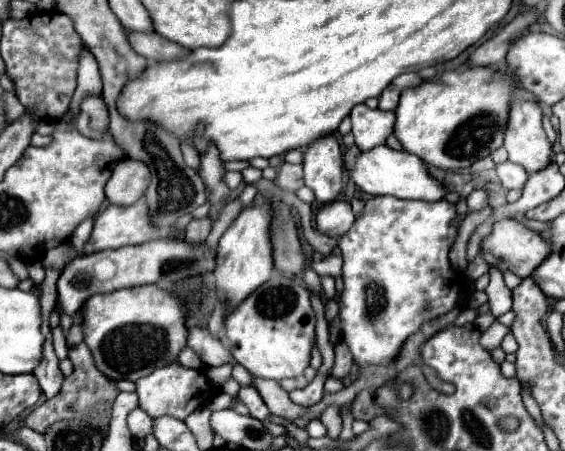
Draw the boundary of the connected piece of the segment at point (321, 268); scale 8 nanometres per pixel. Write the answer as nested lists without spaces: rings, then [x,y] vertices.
[[[330,255],[322,261],[310,261],[310,267],[320,275],[332,275],[332,277],[340,277],[342,275],[342,257],[336,257],[336,255]]]

